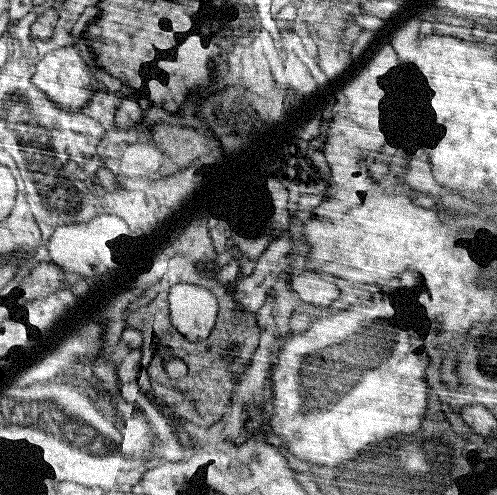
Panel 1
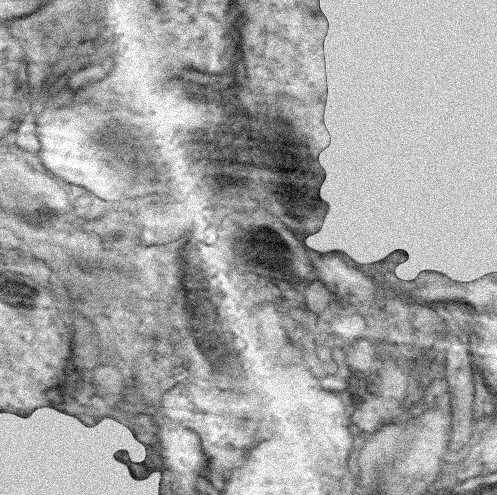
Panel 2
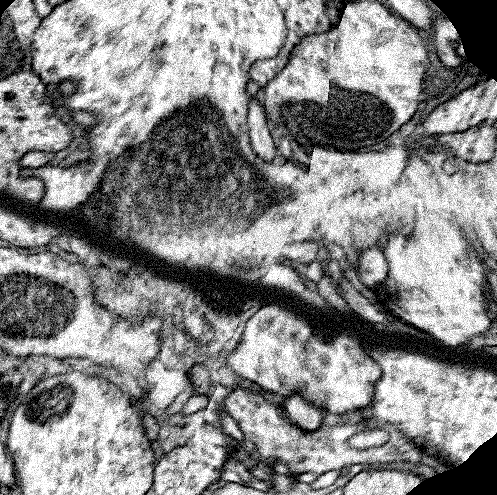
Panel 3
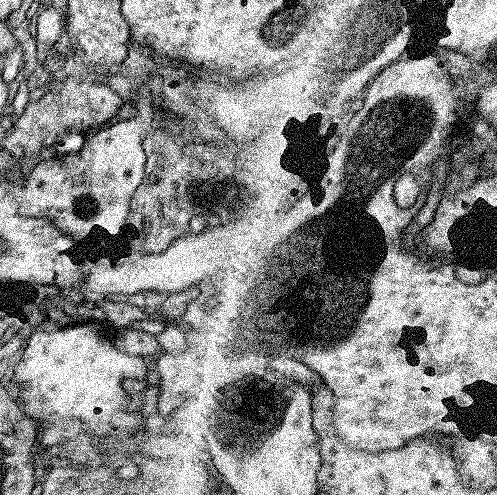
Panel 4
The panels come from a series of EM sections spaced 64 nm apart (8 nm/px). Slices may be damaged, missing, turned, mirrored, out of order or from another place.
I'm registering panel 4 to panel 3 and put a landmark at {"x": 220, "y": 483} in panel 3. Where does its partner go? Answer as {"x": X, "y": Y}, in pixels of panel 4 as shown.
{"x": 67, "y": 26}

